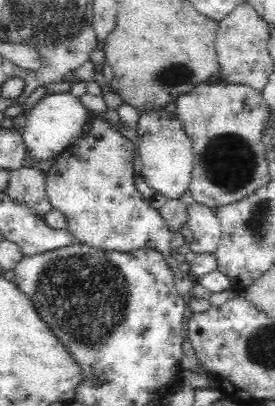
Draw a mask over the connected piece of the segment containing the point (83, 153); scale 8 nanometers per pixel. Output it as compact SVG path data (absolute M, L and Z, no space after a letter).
M95 117L85 136L78 138L66 151L55 156L46 172L47 195L52 207L63 211L67 227L75 233L77 242L117 252L145 248L160 252L168 262L174 278L174 289L188 297L196 280L181 270L170 247L171 230L160 215L136 188L135 144L123 136L113 122Z

